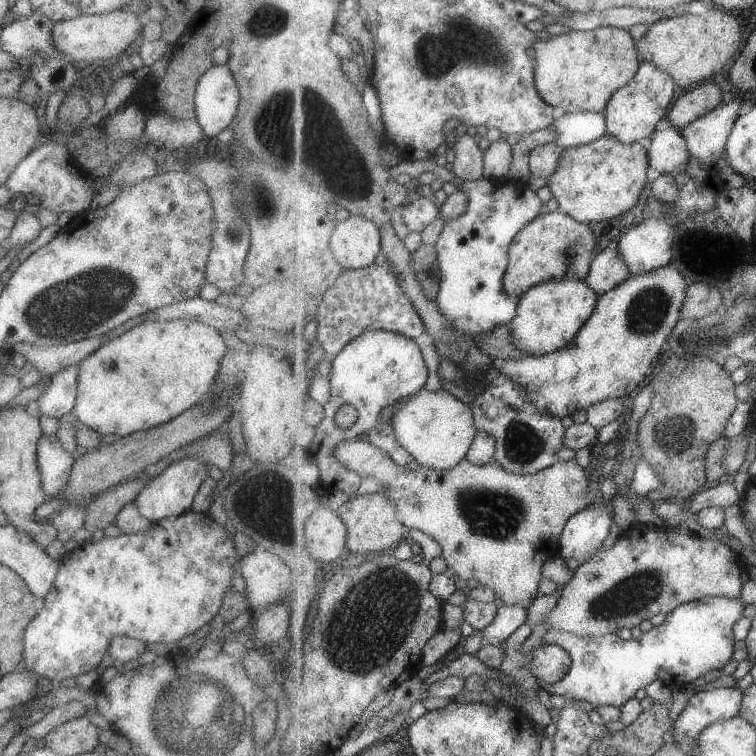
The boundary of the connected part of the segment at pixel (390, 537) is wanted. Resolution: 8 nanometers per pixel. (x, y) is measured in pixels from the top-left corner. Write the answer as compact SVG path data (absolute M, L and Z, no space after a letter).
M386 490L350 498L338 511L349 528L349 548L356 554L391 553L398 544L409 540L408 527L399 517L397 501Z

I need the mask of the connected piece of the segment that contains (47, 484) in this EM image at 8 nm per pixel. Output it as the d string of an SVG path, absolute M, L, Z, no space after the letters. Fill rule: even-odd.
M41 434L36 451L36 462L41 474L43 489L48 498L58 497L69 481L75 461L56 435Z

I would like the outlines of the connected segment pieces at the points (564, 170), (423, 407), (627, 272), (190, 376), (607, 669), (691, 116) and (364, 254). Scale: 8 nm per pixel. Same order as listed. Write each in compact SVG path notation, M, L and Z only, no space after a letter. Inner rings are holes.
M608 134L592 144L566 148L548 186L562 212L583 223L602 222L618 218L638 204L642 190L648 186L650 166L649 148L644 144L629 145Z
M422 389L407 402L402 401L401 409L394 416L399 441L422 465L437 471L449 471L466 459L480 431L473 405L468 406L446 389L435 392Z
M610 244L597 256L587 281L602 296L630 280L633 275L618 245Z
M174 319L144 321L134 328L127 330L124 334L106 341L98 350L95 350L90 356L82 359L77 364L77 397L73 411L80 424L86 425L88 428L93 428L103 437L106 436L106 434L110 434L110 436L115 436L116 438L125 437L138 431L147 431L158 425L163 425L165 422L176 418L179 414L195 407L207 398L207 394L212 391L215 386L215 378L219 373L222 357L226 353L226 343L224 343L220 331L199 320Z
M743 596L734 597L706 597L699 601L684 603L674 612L667 615L667 619L659 626L655 626L643 633L640 640L624 640L615 633L603 637L581 637L568 631L548 631L544 636L544 645L563 646L573 656L572 670L557 683L546 683L545 692L559 694L568 699L586 700L596 707L614 705L617 707L628 704L636 694L654 681L663 680L673 688L684 689L688 684L695 683L700 677L709 672L722 670L734 656L736 638L734 626L744 618L746 601Z
M710 80L700 83L694 90L676 99L676 103L669 112L669 118L673 126L683 130L695 120L716 110L723 102L722 88L714 80Z
M351 215L337 225L332 247L346 271L372 266L382 254L380 225L368 217Z

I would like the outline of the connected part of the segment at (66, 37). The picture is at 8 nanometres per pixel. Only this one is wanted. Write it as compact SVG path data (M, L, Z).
M128 10L110 11L97 15L82 15L55 23L53 41L57 49L65 56L66 61L75 65L84 65L97 60L108 60L128 53L128 49L138 40L143 31L145 20Z

